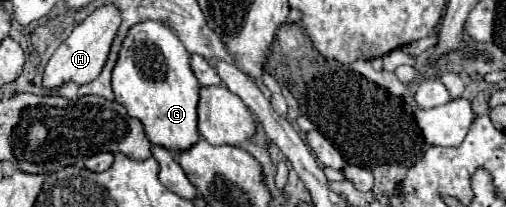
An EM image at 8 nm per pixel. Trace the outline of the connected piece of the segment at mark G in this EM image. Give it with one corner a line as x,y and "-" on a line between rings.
160,22
136,24
122,42
120,58
112,70
112,90
116,102
138,118
152,144
172,152
186,152
198,140
198,98
200,84
190,68
190,54
182,42

